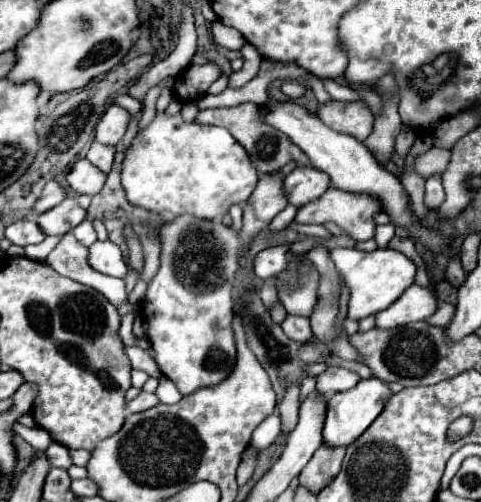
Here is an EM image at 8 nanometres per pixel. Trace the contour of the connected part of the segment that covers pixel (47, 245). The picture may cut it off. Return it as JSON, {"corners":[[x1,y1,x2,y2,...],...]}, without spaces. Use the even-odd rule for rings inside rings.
{"corners":[[47,236,41,243,26,246,24,248,26,257,32,260,44,261,61,238,62,236]]}

